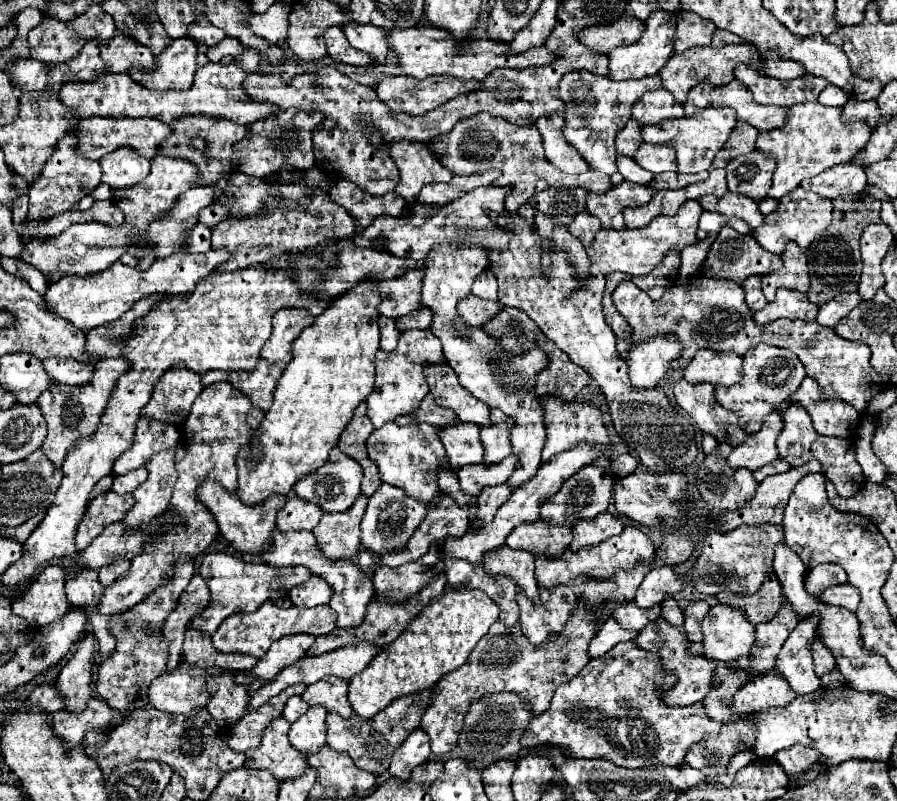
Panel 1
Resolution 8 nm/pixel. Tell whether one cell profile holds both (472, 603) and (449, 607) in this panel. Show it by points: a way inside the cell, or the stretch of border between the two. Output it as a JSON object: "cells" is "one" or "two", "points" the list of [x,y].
{"cells":"one","points":[[462,610]]}

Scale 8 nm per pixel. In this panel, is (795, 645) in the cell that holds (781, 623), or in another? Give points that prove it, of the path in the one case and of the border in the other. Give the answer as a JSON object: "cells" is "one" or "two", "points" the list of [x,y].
{"cells":"two","points":[[775,671],[777,657],[785,641],[789,638],[791,631],[802,621],[802,618]]}

